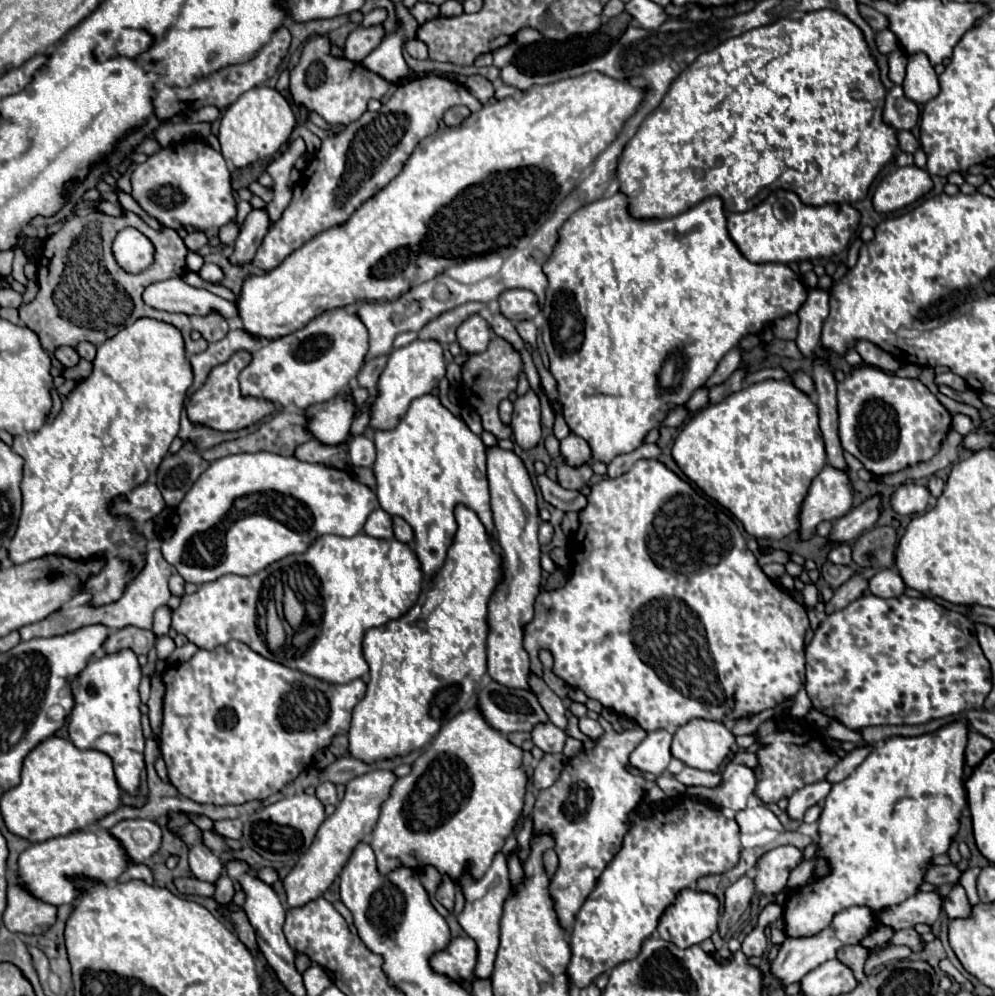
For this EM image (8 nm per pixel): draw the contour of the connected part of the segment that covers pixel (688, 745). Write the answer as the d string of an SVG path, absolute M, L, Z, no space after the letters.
M695 718L675 730L671 754L689 768L715 772L731 754L733 744L733 734L721 722Z

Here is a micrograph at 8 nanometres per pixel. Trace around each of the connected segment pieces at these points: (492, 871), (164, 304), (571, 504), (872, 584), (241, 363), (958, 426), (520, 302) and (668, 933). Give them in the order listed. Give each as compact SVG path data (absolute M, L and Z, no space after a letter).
M499 852L493 858L491 868L485 872L485 876L477 882L473 882L467 874L461 878L461 888L465 892L465 908L463 912L457 916L459 924L463 926L463 930L477 942L477 966L475 966L475 976L477 978L489 978L493 972L493 962L497 956L497 948L499 948L499 920L503 916L503 902L507 900L507 896L511 894L511 884L509 884L509 870L507 870L507 860L505 856Z
M171 278L165 282L157 282L145 288L143 292L145 304L175 312L175 314L191 314L191 316L207 316L209 312L219 312L223 318L231 320L239 316L239 310L233 302L223 300L209 290L197 290L185 284L181 278Z
M537 474L537 482L541 486L543 498L563 512L571 512L571 510L579 512L579 510L583 510L583 506L587 506L587 496L585 494L575 492L575 490L565 490L557 482L549 480L545 474Z
M887 568L887 570L879 570L869 580L869 590L871 590L871 594L875 594L879 598L895 598L895 596L903 594L905 584L903 584L901 576L897 574L897 570Z
M235 352L225 364L217 364L215 368L211 368L205 384L197 392L193 392L193 396L189 398L189 404L187 404L187 418L193 424L201 424L201 426L207 426L207 428L219 430L219 432L237 432L237 430L257 424L259 420L263 420L265 416L269 416L275 410L275 406L267 400L257 400L253 396L241 398L237 376L247 366L249 358L251 358L249 352Z
M960 414L958 416L959 422L954 422L955 419L956 416L954 416L952 419L952 429L960 434L967 435L969 432L972 432L976 429L976 425L967 415Z
M507 290L499 298L499 308L505 318L511 322L533 320L539 314L537 296L531 290Z
M683 890L659 920L659 936L679 948L711 938L719 922L719 902L713 894Z

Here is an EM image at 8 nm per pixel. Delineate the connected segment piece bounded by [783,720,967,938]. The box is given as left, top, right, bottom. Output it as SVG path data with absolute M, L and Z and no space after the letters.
M963 720L953 722L953 724L947 724L947 726L931 732L931 734L923 734L923 736L915 736L915 738L893 736L893 738L877 744L871 750L871 754L865 758L865 762L855 770L855 774L847 776L839 784L833 784L829 796L825 798L825 802L821 806L821 816L817 820L819 840L817 840L817 854L815 854L817 858L827 860L829 872L825 876L821 876L821 878L811 878L805 886L801 886L797 890L791 890L787 894L787 900L785 900L785 906L783 906L783 924L785 924L785 934L787 936L803 938L803 936L819 934L821 930L825 930L827 926L831 926L833 916L837 912L841 912L845 908L851 908L851 906L867 906L873 914L879 914L881 910L891 908L891 906L897 906L903 900L907 900L909 896L913 896L913 894L919 892L919 886L923 884L923 876L927 872L927 866L931 864L931 858L933 856L939 856L939 854L947 854L949 848L951 848L953 838L959 832L959 818L961 818L961 812L963 812L963 808L967 804L967 792L965 792L965 786L963 786L963 764L965 764L963 752L965 752L965 744L967 744L967 724Z

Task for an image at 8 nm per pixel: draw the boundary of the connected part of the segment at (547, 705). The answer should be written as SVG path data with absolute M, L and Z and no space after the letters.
M535 672L529 674L529 690L539 698L543 710L549 714L549 720L565 732L567 730L567 718L565 718L565 706L563 706L561 698Z

